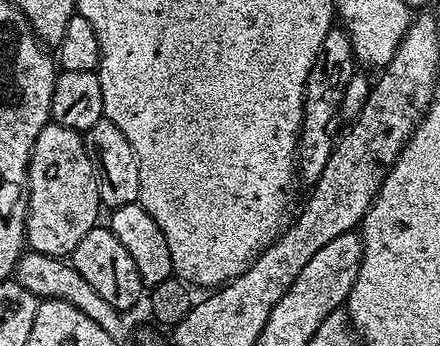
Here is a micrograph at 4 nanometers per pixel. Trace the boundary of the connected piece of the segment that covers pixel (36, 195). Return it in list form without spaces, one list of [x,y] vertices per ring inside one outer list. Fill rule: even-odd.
[[[49,122],[46,126],[42,126],[42,130],[38,134],[38,138],[34,138],[34,146],[32,147],[32,153],[28,159],[28,187],[26,189],[28,194],[28,221],[24,223],[24,234],[26,237],[26,244],[33,252],[41,252],[47,256],[58,256],[61,258],[71,257],[75,247],[78,246],[78,242],[82,241],[82,238],[90,232],[94,227],[97,227],[98,221],[96,220],[102,213],[102,205],[100,202],[100,182],[96,175],[96,166],[92,162],[91,156],[84,148],[84,138],[81,133],[70,130],[70,126],[58,126]]]

